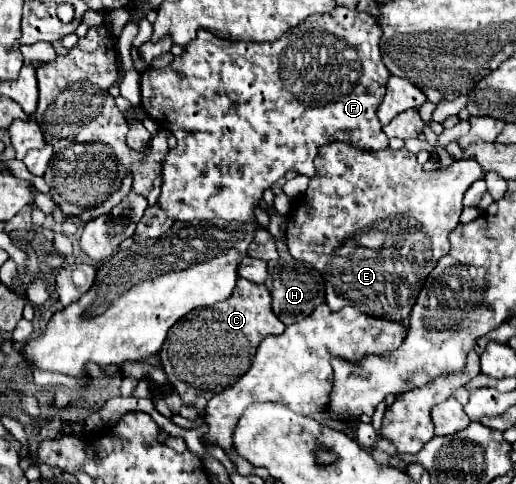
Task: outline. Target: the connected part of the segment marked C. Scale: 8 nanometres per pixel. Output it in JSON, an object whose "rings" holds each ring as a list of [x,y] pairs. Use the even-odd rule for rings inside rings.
{"rings":[[[240,278],[232,298],[216,302],[208,308],[196,308],[170,328],[160,348],[162,368],[182,402],[196,404],[198,412],[204,414],[204,406],[214,394],[232,386],[242,374],[246,374],[260,340],[270,334],[280,334],[282,330],[284,324],[272,312],[268,288],[264,284],[254,284]],[[214,340],[222,342],[220,352],[208,352],[208,344]]]}

